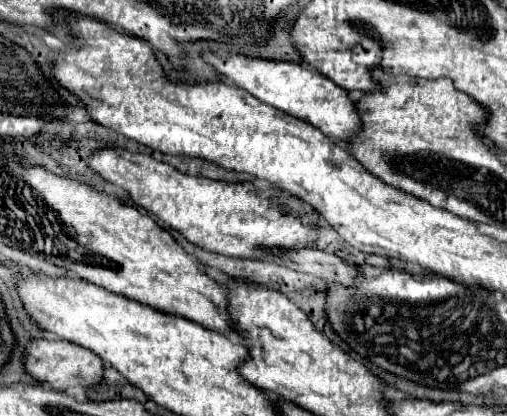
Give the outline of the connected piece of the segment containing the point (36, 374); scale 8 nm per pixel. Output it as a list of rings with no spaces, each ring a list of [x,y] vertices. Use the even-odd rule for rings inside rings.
[[[39,338],[33,340],[31,346],[27,348],[27,360],[25,360],[25,370],[41,384],[49,386],[53,390],[67,390],[73,386],[97,386],[105,380],[105,364],[99,356],[89,352],[87,348],[81,348],[79,344],[69,344],[67,340],[47,340]]]

